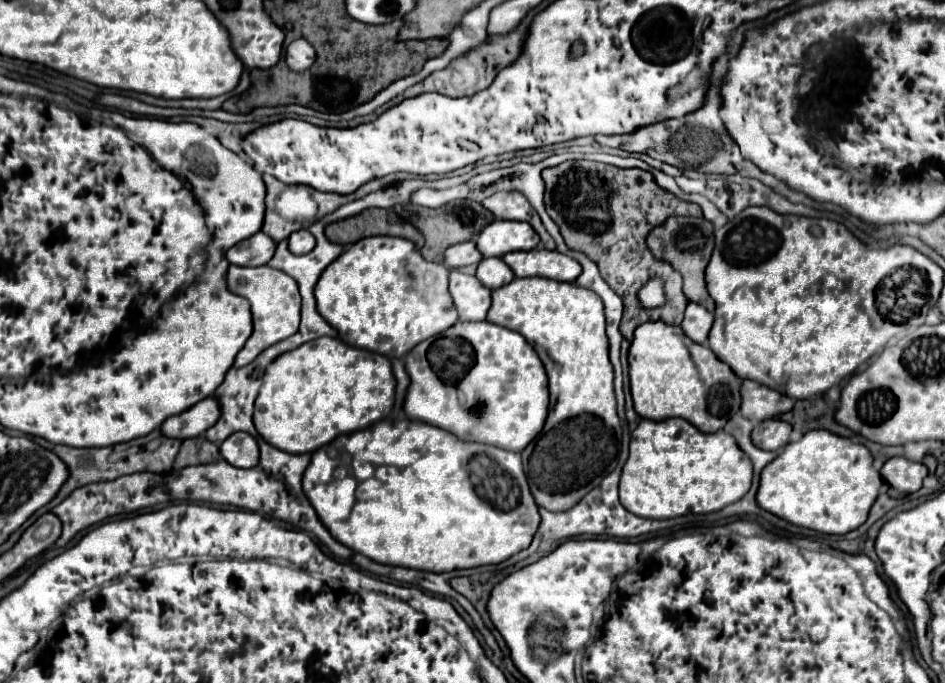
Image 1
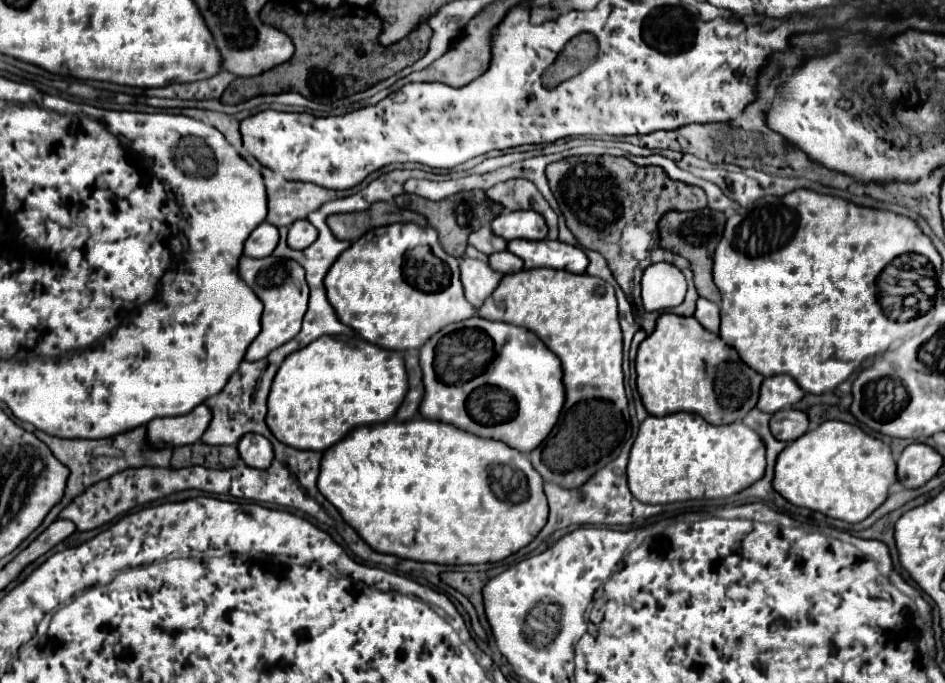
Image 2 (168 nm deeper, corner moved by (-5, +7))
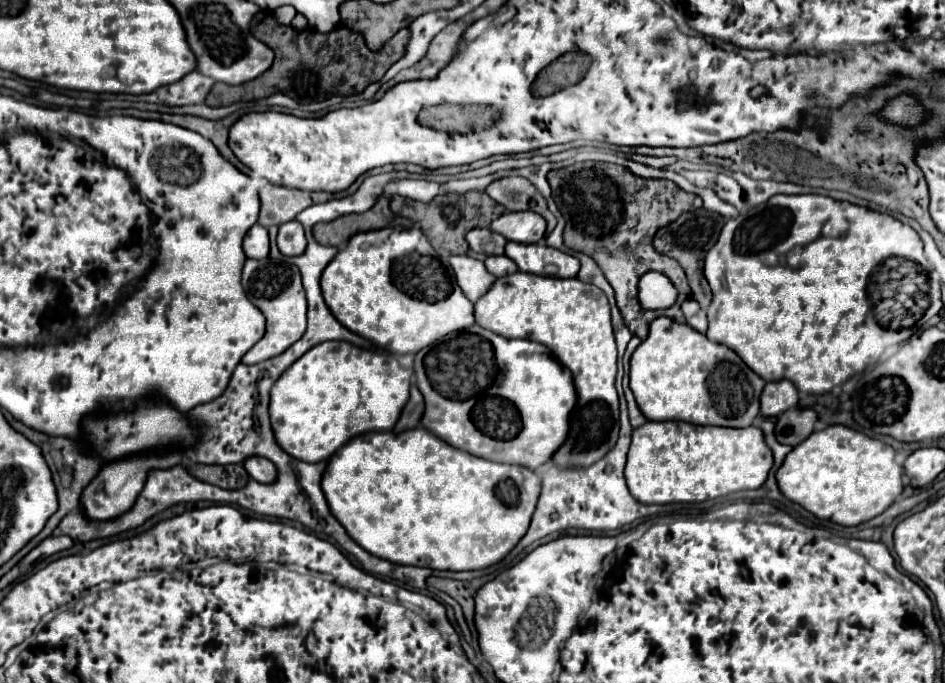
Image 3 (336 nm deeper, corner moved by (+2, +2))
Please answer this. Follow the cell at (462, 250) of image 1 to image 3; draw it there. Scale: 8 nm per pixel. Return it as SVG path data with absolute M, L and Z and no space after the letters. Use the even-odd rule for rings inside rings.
M475 228L467 234L467 242L469 248L475 252L481 252L485 256L491 254L503 254L503 248L507 244L507 240L503 236L499 236L497 232L493 232L491 228Z

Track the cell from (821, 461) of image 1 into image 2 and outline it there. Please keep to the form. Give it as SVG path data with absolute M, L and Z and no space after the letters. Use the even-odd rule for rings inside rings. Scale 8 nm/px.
M824 421L778 455L772 487L796 507L806 507L846 523L860 523L886 501L888 485L894 481L896 463L886 443L856 425Z

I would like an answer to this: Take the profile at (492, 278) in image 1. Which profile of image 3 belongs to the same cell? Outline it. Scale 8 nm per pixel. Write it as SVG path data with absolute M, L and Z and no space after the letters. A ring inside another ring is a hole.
M489 256L489 258L485 260L485 266L487 266L487 270L489 270L493 276L497 276L497 278L517 272L517 264L515 264L511 258L507 258L507 256Z

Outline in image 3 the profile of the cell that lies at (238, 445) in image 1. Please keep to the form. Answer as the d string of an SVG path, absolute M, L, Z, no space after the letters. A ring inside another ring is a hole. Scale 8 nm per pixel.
M249 458L243 466L249 472L249 476L261 484L273 484L277 480L277 468L267 458Z

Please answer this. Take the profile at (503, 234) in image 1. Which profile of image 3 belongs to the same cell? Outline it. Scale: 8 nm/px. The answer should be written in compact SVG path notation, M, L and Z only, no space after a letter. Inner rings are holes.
M507 212L493 220L491 230L507 240L541 240L545 236L545 220L535 212Z

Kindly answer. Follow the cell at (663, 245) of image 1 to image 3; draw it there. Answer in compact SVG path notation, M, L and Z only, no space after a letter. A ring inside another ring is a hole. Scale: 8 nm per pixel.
M699 208L695 212L681 214L675 222L661 228L653 238L653 246L659 254L667 254L683 266L687 280L689 280L689 286L691 286L691 292L693 292L693 298L701 304L701 308L707 308L711 304L711 288L703 276L703 258L709 252L709 248L713 248L713 244L717 242L723 224L725 224L725 220L721 214Z

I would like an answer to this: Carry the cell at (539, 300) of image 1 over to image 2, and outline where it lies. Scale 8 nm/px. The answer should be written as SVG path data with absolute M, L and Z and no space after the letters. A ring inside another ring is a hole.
M526 269L502 277L496 291L480 307L480 317L492 321L506 321L530 329L560 359L566 403L550 435L534 451L530 451L530 463L544 481L568 489L584 485L592 475L596 475L596 471L600 471L620 455L620 445L630 423L628 399L622 383L622 331L618 325L614 287L586 273L574 275L560 269Z

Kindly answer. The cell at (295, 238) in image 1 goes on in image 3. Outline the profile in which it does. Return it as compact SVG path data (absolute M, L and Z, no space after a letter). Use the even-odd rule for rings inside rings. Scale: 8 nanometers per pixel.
M291 220L291 222L285 222L279 226L277 246L279 246L281 254L285 254L285 256L299 256L305 252L307 240L305 240L303 228L297 220Z

